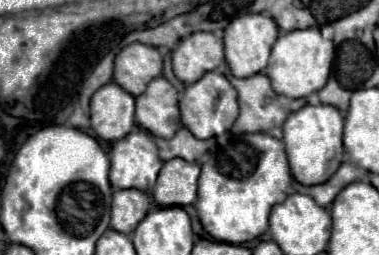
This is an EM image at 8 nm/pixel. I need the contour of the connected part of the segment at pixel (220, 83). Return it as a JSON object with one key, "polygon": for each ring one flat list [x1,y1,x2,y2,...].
{"polygon":[[207,72,199,82,185,88,179,108,181,108,181,122,185,128,191,130,195,138,217,138,226,134,221,132,215,136,214,123,211,116,215,110,215,104,219,100,220,90,225,88,225,76,217,72]]}

